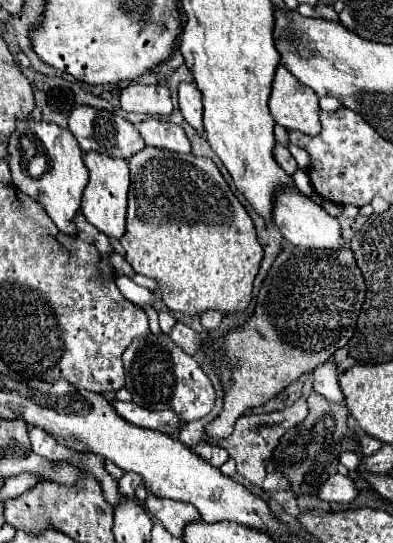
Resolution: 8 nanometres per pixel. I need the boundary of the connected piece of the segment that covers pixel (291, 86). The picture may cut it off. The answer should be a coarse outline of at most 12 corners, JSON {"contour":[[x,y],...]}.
{"contour":[[282,65],[268,107],[284,129],[320,133],[316,93]]}

